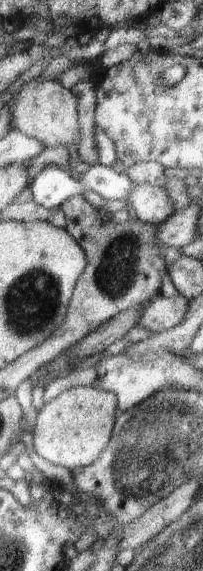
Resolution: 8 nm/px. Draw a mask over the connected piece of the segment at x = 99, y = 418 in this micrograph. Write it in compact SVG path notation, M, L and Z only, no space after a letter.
M78 386L60 393L39 410L31 450L54 466L68 471L94 465L108 449L117 423L119 401L116 394L101 388Z

